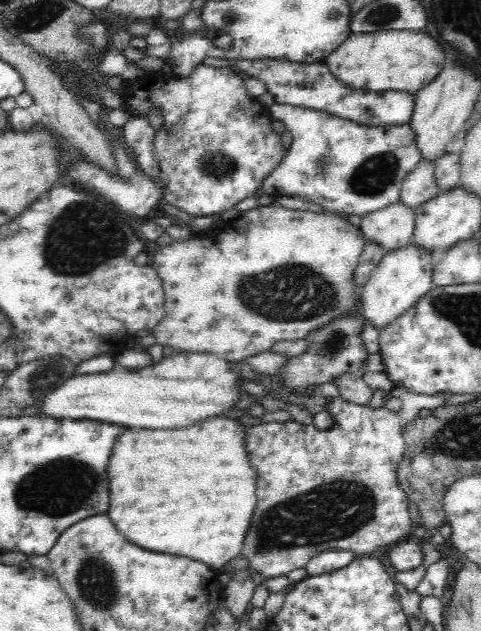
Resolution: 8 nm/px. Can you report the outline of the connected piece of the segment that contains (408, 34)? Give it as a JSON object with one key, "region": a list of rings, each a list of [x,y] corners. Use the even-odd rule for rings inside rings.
{"region":[[[377,31],[377,33],[351,33],[339,47],[328,55],[323,63],[335,78],[353,90],[406,91],[416,94],[431,83],[445,65],[445,53],[441,45],[415,31]]]}

